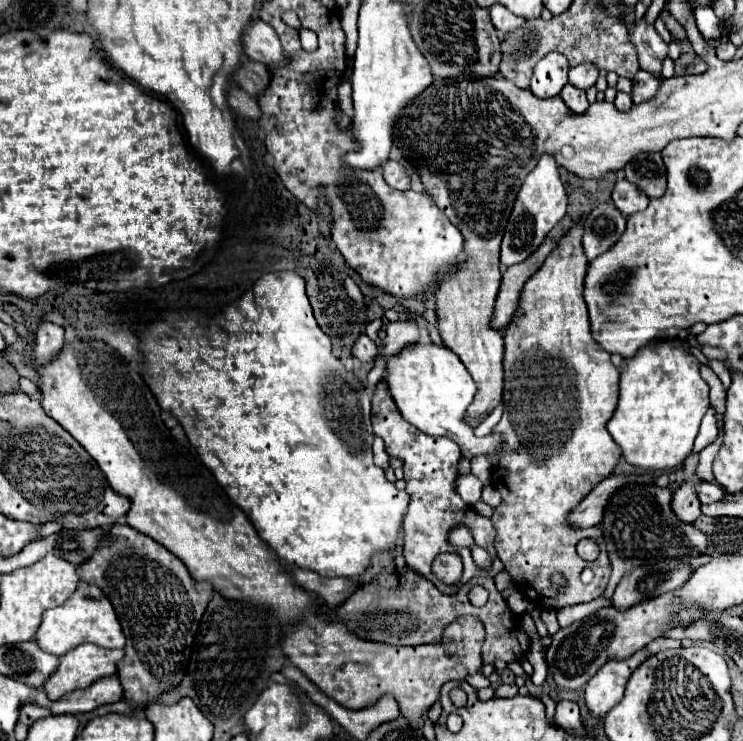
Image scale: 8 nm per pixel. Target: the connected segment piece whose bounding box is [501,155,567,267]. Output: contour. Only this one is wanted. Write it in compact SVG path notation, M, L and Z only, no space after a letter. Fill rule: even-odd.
M543 155L537 167L527 175L517 195L517 201L507 221L503 243L501 243L501 263L505 267L511 267L515 263L525 261L531 253L535 253L539 245L545 241L547 233L563 219L565 207L567 207L567 195L559 179L559 167L551 155Z

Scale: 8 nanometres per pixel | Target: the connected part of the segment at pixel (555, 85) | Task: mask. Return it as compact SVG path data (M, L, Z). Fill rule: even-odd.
M549 53L545 55L531 77L531 91L539 99L549 99L561 93L561 89L567 83L569 63L561 53Z

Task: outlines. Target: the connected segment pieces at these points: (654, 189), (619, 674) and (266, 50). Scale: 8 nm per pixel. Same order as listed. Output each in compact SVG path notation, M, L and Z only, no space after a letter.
M641 153L625 165L625 177L635 183L649 199L657 199L667 187L667 169L663 165L661 153Z
M641 649L625 661L605 663L605 667L601 667L597 675L585 687L585 701L587 701L589 711L593 715L603 717L609 709L613 709L613 705L617 705L623 697L627 679L649 655L651 653L647 649Z
M251 21L249 27L243 33L243 53L263 63L265 67L279 67L287 63L287 57L283 55L283 47L279 43L279 37L271 25L265 21Z

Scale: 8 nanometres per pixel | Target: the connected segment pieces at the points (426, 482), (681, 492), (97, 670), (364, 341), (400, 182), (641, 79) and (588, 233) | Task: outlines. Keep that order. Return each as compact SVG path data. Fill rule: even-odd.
M379 381L375 387L375 395L373 395L373 413L371 413L371 423L373 423L373 431L377 437L381 437L385 441L385 449L391 457L399 457L403 459L403 471L405 471L405 481L407 481L407 493L411 497L409 501L409 509L405 513L403 519L403 539L405 539L405 559L407 565L413 567L415 571L419 571L423 577L427 577L429 581L435 583L435 587L443 593L457 593L457 585L445 585L441 583L433 573L431 573L431 563L439 553L445 551L453 551L459 553L463 559L463 575L461 575L461 583L467 583L471 577L475 575L489 575L495 577L499 571L503 571L503 563L495 557L495 547L493 547L493 537L495 537L495 529L491 519L477 515L475 511L469 511L469 505L455 493L455 479L457 479L457 463L461 459L461 451L457 447L457 443L453 443L449 437L433 437L425 435L423 431L419 431L417 427L413 427L411 423L407 423L385 381ZM457 525L465 525L471 533L473 539L479 547L483 547L493 563L487 569L481 569L475 565L471 551L469 549L457 549L447 541L449 529L457 527Z
M695 455L687 457L685 467L683 467L687 481L673 493L673 501L671 501L673 513L677 513L677 517L681 517L681 521L689 521L689 523L695 523L695 519L701 515L701 503L697 499L695 487L703 481L695 475L697 463L699 463L699 457L695 457Z
M79 645L65 653L43 689L51 701L57 701L69 691L85 689L101 677L117 673L117 661L123 657L119 649L101 649L99 645Z
M361 335L353 345L353 357L357 357L361 363L371 363L375 361L377 355L379 355L379 349L367 335Z
M399 161L383 163L383 175L387 185L393 189L411 189L411 177L405 173L405 167Z
M637 71L637 77L633 77L633 93L631 93L633 103L649 101L651 97L655 97L657 87L659 87L659 79L655 79L647 71Z
M611 203L597 205L585 219L583 249L589 261L611 249L625 231L627 217Z

